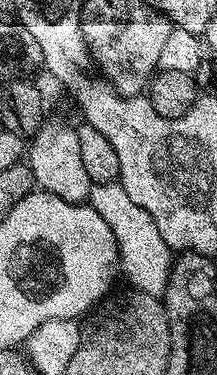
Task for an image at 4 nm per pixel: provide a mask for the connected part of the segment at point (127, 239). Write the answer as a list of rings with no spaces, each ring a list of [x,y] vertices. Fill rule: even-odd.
[[[118,181],[91,184],[88,204],[104,218],[108,227],[112,227],[112,235],[116,235],[121,276],[127,277],[131,281],[129,284],[140,292],[161,298],[166,292],[166,284],[170,282],[172,250],[168,243],[164,243],[156,223],[152,223],[152,215],[148,215],[144,207],[139,207]]]

